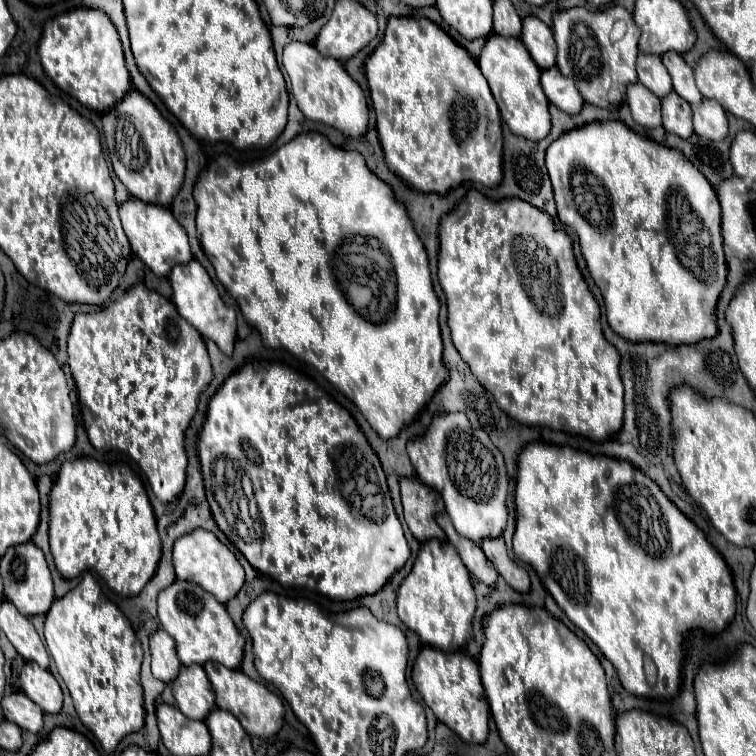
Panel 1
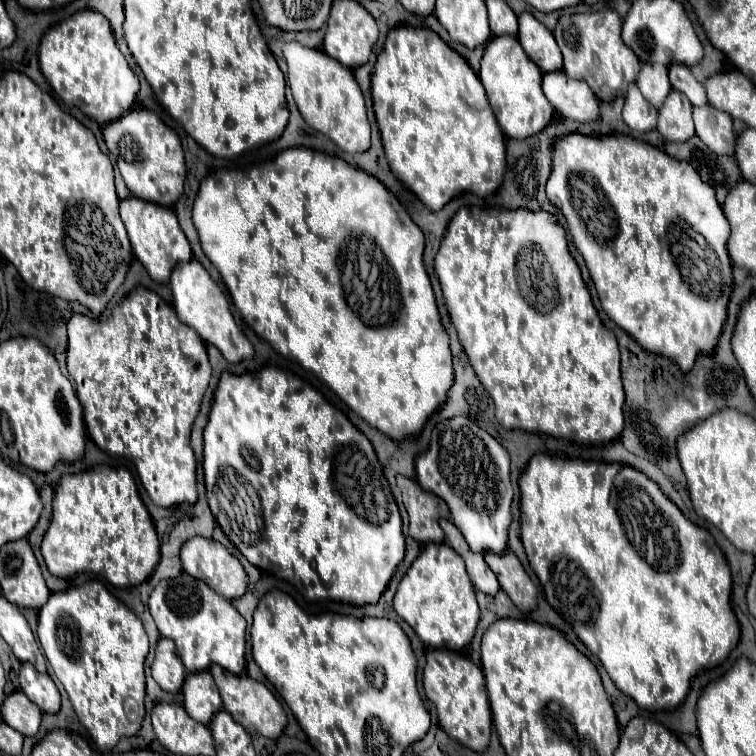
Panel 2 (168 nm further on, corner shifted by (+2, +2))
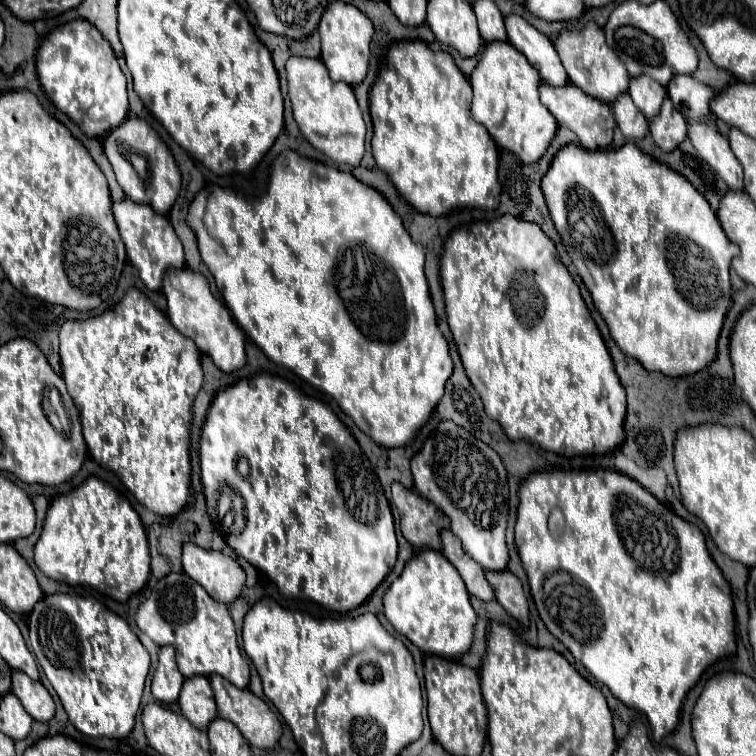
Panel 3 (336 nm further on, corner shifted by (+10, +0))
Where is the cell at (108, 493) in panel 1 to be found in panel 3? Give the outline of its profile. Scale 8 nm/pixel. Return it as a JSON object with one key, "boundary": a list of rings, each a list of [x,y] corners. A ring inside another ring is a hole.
{"boundary":[[[94,476],[63,496],[57,496],[51,502],[41,538],[35,544],[35,564],[45,576],[71,586],[75,584],[93,586],[99,592],[115,598],[117,602],[125,602],[131,594],[143,588],[143,584],[149,578],[149,562],[151,562],[151,554],[149,554],[147,534],[143,530],[137,512],[131,508],[131,504],[124,496]]]}

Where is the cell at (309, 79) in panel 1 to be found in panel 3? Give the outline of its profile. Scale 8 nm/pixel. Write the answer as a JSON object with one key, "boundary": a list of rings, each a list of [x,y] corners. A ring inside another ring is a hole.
{"boundary":[[[291,56],[285,70],[293,116],[309,144],[339,164],[359,166],[365,152],[365,122],[353,88],[345,86],[345,82],[333,82],[319,58]]]}

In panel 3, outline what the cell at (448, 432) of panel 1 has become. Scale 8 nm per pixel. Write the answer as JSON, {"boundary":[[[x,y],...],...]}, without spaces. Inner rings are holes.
{"boundary":[[[441,420],[421,452],[413,456],[411,472],[417,492],[449,516],[451,532],[461,540],[465,554],[483,570],[505,570],[509,560],[505,544],[509,486],[497,452],[485,442],[473,438],[469,430],[455,422]]]}

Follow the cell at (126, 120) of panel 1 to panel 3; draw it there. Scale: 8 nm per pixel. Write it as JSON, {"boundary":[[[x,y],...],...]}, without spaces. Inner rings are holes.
{"boundary":[[[129,116],[121,126],[113,128],[103,138],[103,148],[105,148],[107,160],[113,166],[117,182],[129,200],[139,202],[139,204],[149,204],[159,214],[167,214],[171,210],[171,206],[179,194],[181,174],[179,174],[179,168],[175,164],[171,150],[165,146],[165,142],[159,138],[159,134],[143,118]],[[137,158],[143,160],[143,164],[147,166],[147,174],[143,174],[141,172],[143,168],[137,166],[137,162],[135,162]]]}

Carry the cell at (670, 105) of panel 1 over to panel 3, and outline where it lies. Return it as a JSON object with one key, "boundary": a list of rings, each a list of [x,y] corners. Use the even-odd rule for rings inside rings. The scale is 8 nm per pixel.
{"boundary":[[[667,96],[663,106],[661,106],[661,112],[657,114],[657,118],[651,120],[649,124],[649,130],[651,130],[651,136],[655,140],[655,144],[669,152],[669,150],[675,150],[685,138],[687,138],[687,124],[685,124],[685,118],[683,114],[673,106],[671,98]]]}

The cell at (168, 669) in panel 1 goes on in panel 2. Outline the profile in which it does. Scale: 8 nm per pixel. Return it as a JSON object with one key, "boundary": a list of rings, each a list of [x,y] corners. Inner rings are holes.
{"boundary":[[[169,638],[159,640],[157,652],[155,652],[155,662],[151,666],[151,676],[165,692],[175,694],[181,690],[187,670],[181,662],[181,656],[179,656],[173,640],[169,640]]]}

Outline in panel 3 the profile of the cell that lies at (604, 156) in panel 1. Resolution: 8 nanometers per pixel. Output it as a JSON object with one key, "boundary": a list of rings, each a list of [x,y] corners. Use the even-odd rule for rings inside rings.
{"boundary":[[[575,144],[563,146],[557,152],[557,158],[553,158],[545,178],[541,180],[541,190],[545,194],[549,214],[555,222],[555,228],[561,234],[561,240],[563,240],[563,244],[565,244],[565,248],[567,248],[567,252],[577,268],[583,284],[591,292],[595,308],[599,310],[599,314],[607,322],[617,346],[629,358],[635,358],[637,362],[641,362],[647,370],[657,370],[657,372],[663,372],[665,376],[671,376],[671,378],[695,374],[695,372],[703,370],[705,366],[709,366],[715,360],[717,338],[719,338],[719,332],[723,326],[725,312],[729,310],[729,304],[731,304],[729,266],[731,266],[733,256],[737,256],[737,246],[733,246],[727,240],[709,202],[705,202],[705,198],[701,198],[701,194],[697,194],[697,190],[693,190],[693,186],[689,186],[689,182],[685,182],[685,178],[681,178],[681,174],[677,174],[675,170],[669,170],[669,166],[665,166],[665,164],[657,162],[655,158],[651,158],[649,154],[641,152],[635,144],[625,144],[621,148],[591,150],[591,152],[581,148],[581,146],[575,146]]]}

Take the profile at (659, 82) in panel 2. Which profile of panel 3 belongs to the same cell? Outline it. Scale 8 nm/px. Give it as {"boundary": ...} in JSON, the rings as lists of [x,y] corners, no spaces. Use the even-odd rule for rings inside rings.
{"boundary":[[[641,76],[641,78],[631,78],[629,94],[631,94],[633,102],[637,104],[637,108],[645,114],[645,118],[651,120],[659,114],[659,108],[661,108],[661,102],[663,102],[667,90],[657,80],[653,80],[649,76]]]}

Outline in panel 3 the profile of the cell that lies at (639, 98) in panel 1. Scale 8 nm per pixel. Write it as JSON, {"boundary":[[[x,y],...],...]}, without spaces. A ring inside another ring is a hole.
{"boundary":[[[621,94],[615,102],[613,102],[613,112],[615,112],[615,120],[617,126],[621,130],[621,134],[625,138],[633,138],[639,140],[649,132],[649,124],[647,118],[637,110],[637,106],[633,104],[633,100],[629,98],[629,94]]]}

